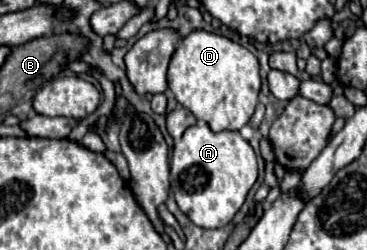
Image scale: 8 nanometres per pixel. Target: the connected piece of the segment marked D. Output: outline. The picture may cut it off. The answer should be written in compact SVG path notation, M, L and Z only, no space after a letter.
M196 29L178 43L170 59L168 89L180 105L184 105L196 119L206 121L214 133L224 129L238 131L250 121L258 104L260 65L258 59L240 43Z

